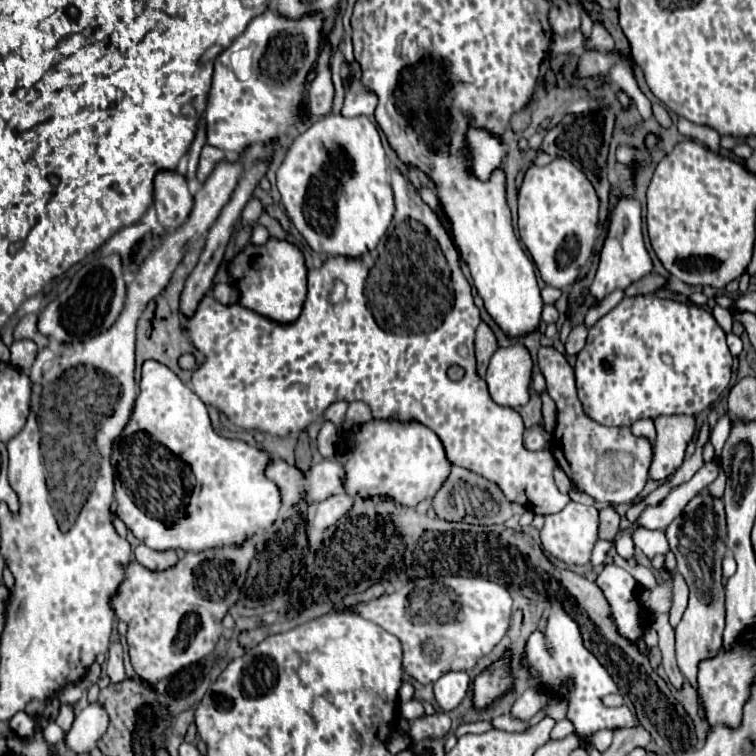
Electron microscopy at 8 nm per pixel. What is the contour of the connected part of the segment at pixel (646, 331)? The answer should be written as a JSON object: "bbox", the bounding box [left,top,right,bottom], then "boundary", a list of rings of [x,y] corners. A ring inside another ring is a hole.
{"bbox":[575,294,733,426],"boundary":[[[647,294],[647,296],[625,296],[621,300],[619,306],[615,306],[609,314],[605,314],[603,318],[599,318],[599,322],[589,330],[589,336],[587,336],[587,344],[585,348],[577,354],[577,364],[575,364],[575,380],[577,380],[577,394],[579,394],[579,400],[583,404],[583,410],[599,424],[603,426],[631,426],[633,422],[641,420],[641,418],[657,418],[661,414],[699,414],[703,412],[705,408],[709,408],[719,396],[721,392],[729,386],[729,380],[731,380],[731,368],[733,368],[733,356],[729,352],[729,346],[725,342],[725,332],[723,328],[717,324],[717,320],[713,318],[711,312],[707,312],[705,308],[699,308],[695,304],[681,304],[681,302],[675,302],[675,300],[663,300],[663,298],[657,298],[653,294]]]}

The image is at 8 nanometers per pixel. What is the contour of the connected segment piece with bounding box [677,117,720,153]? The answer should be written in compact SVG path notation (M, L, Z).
M683 117L679 118L677 128L683 136L706 145L716 153L720 153L720 136L712 128L693 124L693 122L689 122L689 120Z

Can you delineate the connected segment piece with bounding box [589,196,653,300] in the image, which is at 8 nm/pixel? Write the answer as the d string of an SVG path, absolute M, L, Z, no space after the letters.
M621 196L621 200L617 202L613 216L611 216L611 228L605 240L605 246L601 250L601 260L599 260L599 268L595 274L595 280L589 288L591 296L595 300L603 300L607 294L611 294L617 288L629 288L633 282L641 280L645 274L649 274L653 268L649 252L645 250L645 242L643 242L643 232L641 232L641 206L637 200L629 200L625 196Z

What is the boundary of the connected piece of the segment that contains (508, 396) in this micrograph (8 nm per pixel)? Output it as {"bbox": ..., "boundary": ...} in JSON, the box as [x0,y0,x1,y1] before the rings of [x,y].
{"bbox":[485,344,531,408],"boundary":[[[513,344],[499,348],[489,362],[485,382],[493,402],[499,406],[517,408],[529,400],[529,380],[531,380],[531,356],[523,344]]]}

